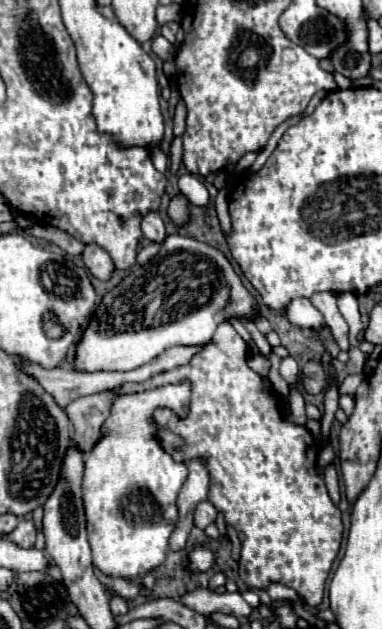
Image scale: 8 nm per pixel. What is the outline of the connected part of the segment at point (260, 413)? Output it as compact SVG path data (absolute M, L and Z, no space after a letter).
M220 324L214 338L208 346L204 346L192 360L184 366L176 366L172 370L150 376L144 382L128 382L118 386L114 392L98 392L92 396L82 396L70 402L64 410L74 426L72 442L82 450L90 452L98 440L102 438L102 426L110 416L112 402L128 392L144 392L152 388L160 388L166 384L182 384L188 380L192 384L190 410L186 418L180 418L170 408L158 408L154 412L156 420L156 436L162 448L182 464L188 464L192 458L202 458L208 474L210 474L210 492L208 502L214 504L216 510L224 514L226 524L236 528L242 542L242 558L240 558L240 578L248 588L268 588L270 582L280 582L294 588L310 606L318 606L324 596L324 584L330 574L332 562L338 554L342 542L342 520L340 510L330 500L324 480L316 474L316 440L306 426L292 424L286 420L280 410L280 398L272 388L264 384L264 378L256 374L246 358L250 356L248 344L240 338L232 324Z

